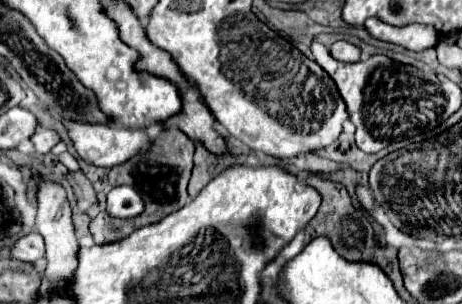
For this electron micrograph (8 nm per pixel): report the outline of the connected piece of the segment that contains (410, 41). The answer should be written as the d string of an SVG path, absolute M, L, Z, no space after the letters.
M367 19L363 25L371 37L401 45L401 47L405 47L409 51L417 51L417 53L433 47L439 41L437 31L429 25L413 23L413 25L405 25L405 27L391 27L391 25L381 23L379 19Z

